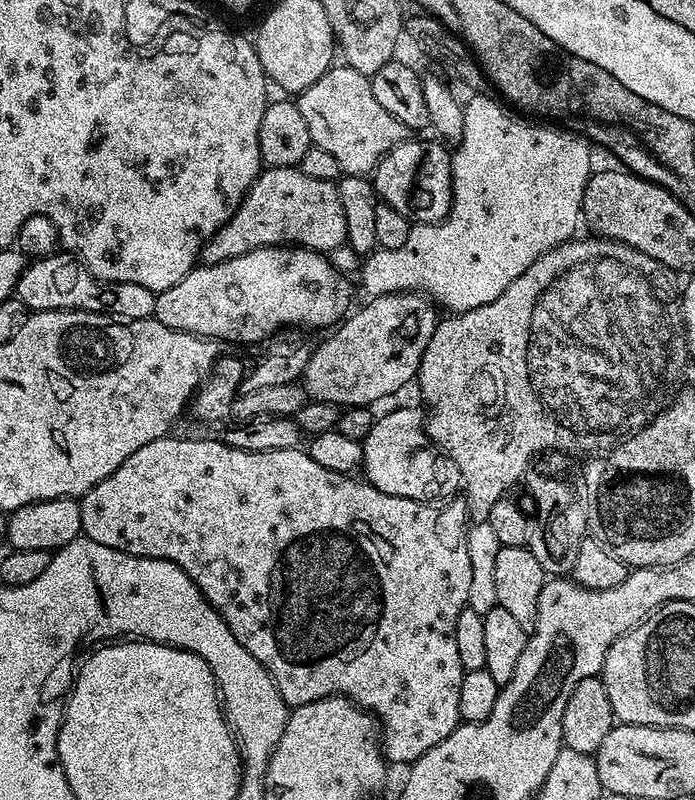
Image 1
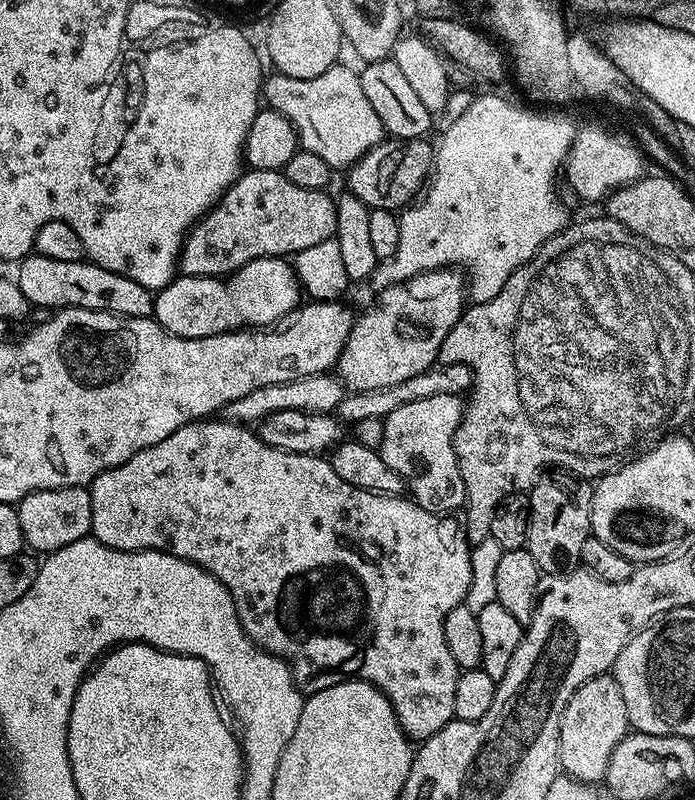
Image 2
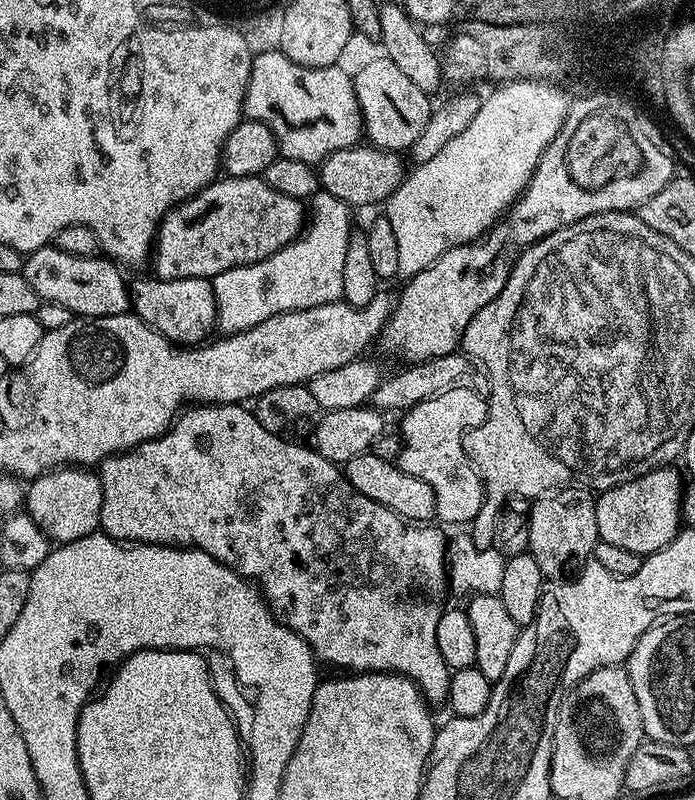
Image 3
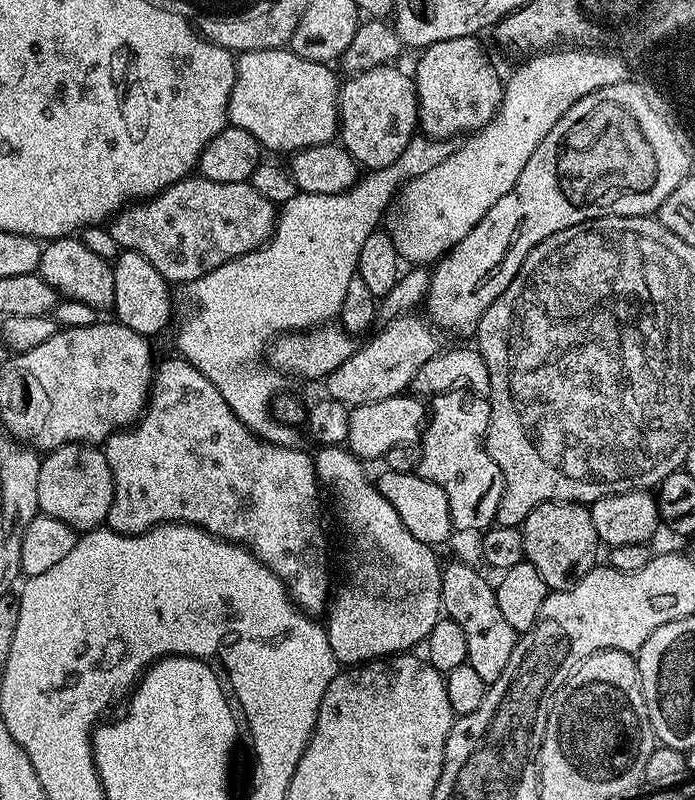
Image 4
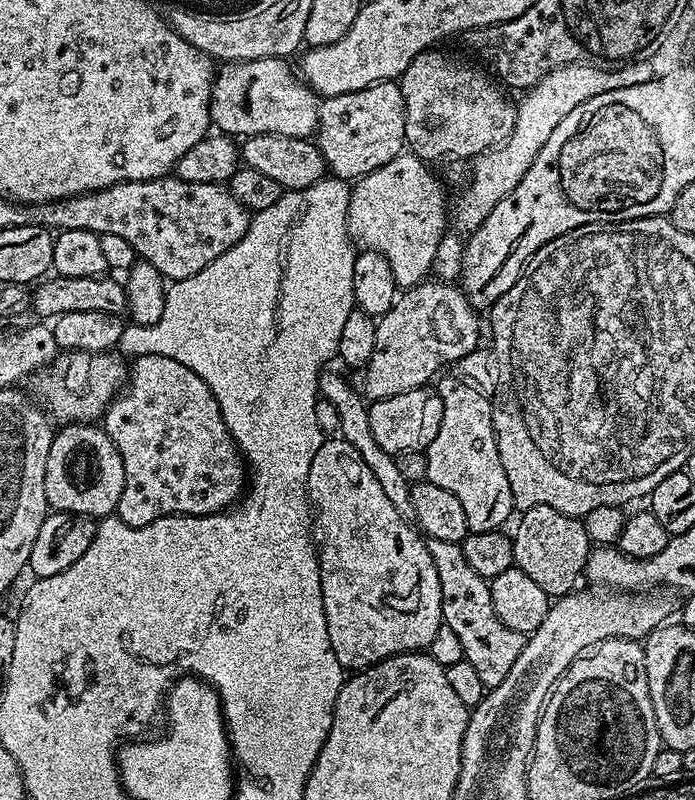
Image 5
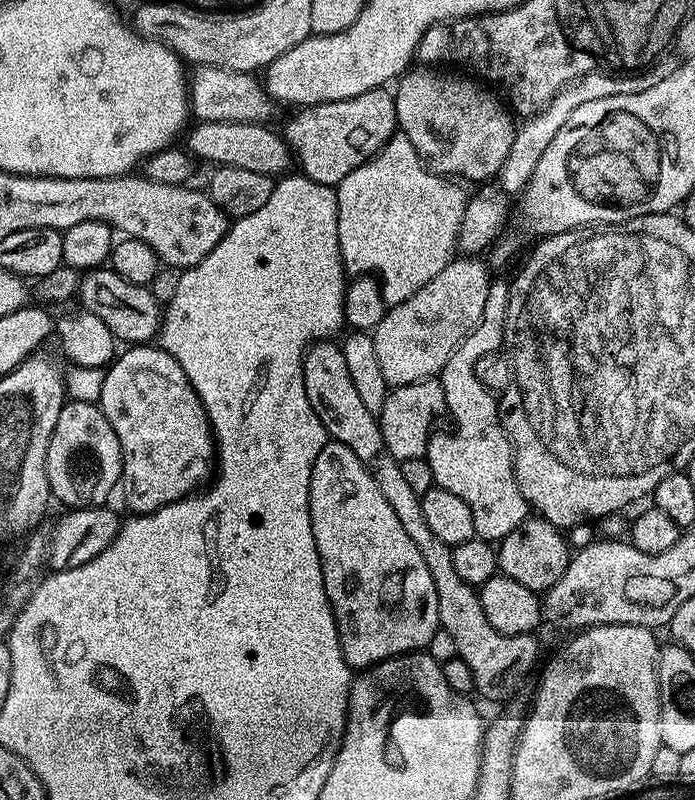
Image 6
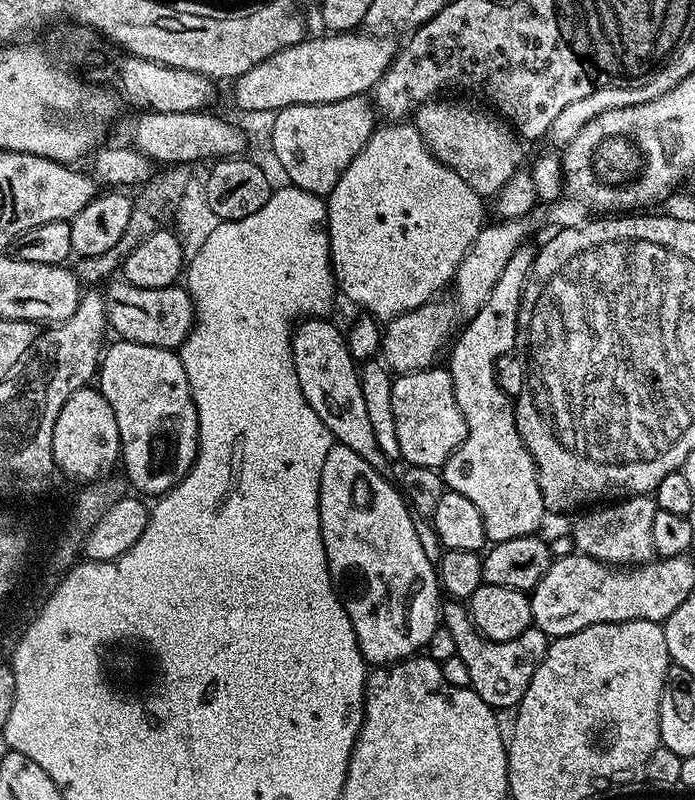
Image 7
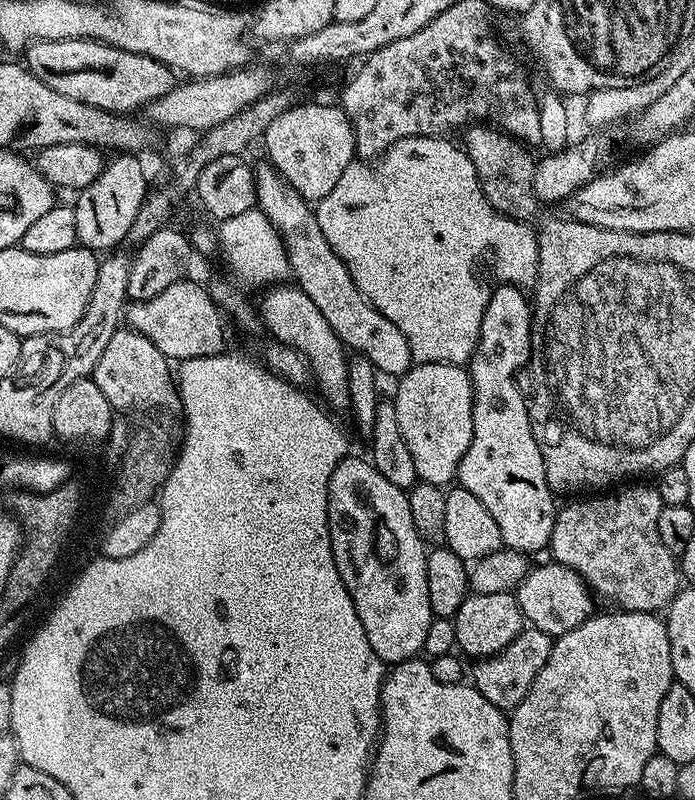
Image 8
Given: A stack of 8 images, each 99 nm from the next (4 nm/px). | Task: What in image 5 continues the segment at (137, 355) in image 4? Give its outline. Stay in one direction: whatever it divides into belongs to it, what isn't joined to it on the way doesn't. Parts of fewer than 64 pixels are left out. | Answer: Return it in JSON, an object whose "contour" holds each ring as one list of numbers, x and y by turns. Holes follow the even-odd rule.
{"contour":[[65,351,56,357,54,369,44,384,44,396,48,399,47,411,57,425,87,424,96,422,107,412,112,401,123,389,130,371,125,357,119,351,80,352]]}

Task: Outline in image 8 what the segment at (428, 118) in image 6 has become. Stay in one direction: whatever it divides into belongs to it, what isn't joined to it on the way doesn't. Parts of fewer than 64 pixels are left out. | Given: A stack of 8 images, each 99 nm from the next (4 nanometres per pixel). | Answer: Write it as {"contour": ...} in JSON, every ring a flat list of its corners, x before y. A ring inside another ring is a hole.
{"contour":[[472,126,462,139,462,147,468,153,470,162,474,162,474,170,478,174,478,182,486,194,486,198,503,216,510,216,525,222,531,221,538,201,532,190,532,178,536,173,537,161,527,147,519,140,500,131,495,126]]}

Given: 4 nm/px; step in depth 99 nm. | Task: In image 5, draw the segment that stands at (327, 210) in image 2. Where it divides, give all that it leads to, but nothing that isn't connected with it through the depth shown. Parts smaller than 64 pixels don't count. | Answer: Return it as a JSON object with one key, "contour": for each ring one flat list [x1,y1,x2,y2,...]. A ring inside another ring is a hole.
{"contour":[[172,174,162,176,159,180,128,180,124,184,100,188,97,192,83,192,80,196,69,196,66,200,53,200,51,204,37,207,35,212,35,219,52,230,90,230,95,232,97,236,107,232,119,234,121,238,126,238,126,242,130,242,130,246,134,246,137,257,143,258,147,264,154,266,154,270,158,270,160,275,168,282,190,278,194,274,198,274,198,270,206,270,206,266,210,266,210,262,214,262,214,258,226,254,226,250,230,250,230,246,234,246,244,237,250,219,248,208,242,206,242,202,238,202,238,198,234,198,234,194,229,192,224,184,191,184,185,180,177,180,175,175]]}

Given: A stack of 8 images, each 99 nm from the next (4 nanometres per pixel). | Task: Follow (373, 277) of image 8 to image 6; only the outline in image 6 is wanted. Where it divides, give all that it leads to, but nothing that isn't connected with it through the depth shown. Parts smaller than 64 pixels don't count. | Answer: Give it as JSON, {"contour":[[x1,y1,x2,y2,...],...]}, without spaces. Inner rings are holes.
{"contour":[[402,134,392,135,366,163,358,166,358,170,350,170,350,174,346,174,346,178,342,178,342,182,335,185,336,197,338,198,338,246,342,254,345,273,352,278,373,276,379,280,385,305,391,306,406,302,411,295,421,290,422,286,426,286,432,278,438,274,442,274,444,267,457,255,462,220,466,214,466,208,470,199,469,193,464,193,459,186,461,187,455,179,439,176,438,173,431,172,427,164,421,160,419,154,414,150,414,146,410,146,410,138,406,138]]}

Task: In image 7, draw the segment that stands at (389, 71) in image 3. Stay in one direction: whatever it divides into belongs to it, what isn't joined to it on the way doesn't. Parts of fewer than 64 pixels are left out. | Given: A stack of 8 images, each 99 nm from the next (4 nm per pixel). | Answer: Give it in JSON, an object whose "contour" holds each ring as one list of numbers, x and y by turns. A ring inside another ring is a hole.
{"contour":[[367,95,342,98,338,102,286,106,271,120,272,152,281,170,288,175,287,183,322,197,334,190,346,166,354,162,378,127,377,113]]}

